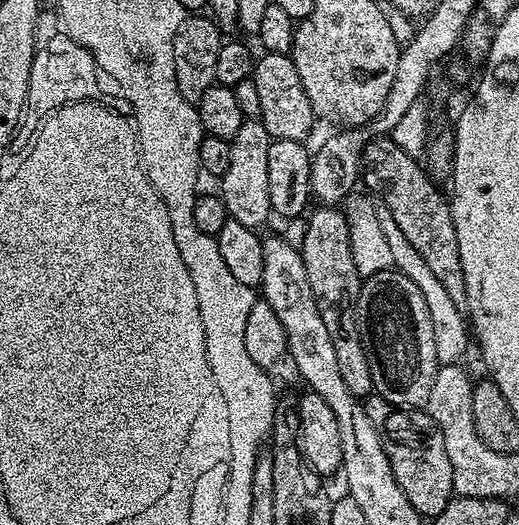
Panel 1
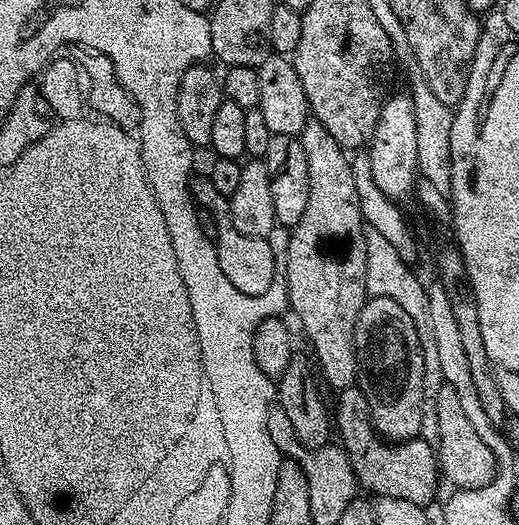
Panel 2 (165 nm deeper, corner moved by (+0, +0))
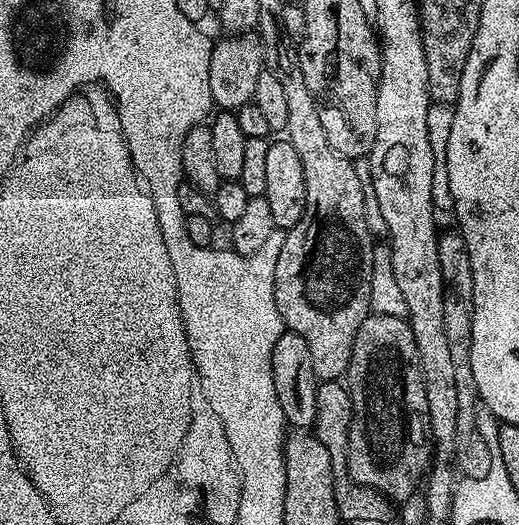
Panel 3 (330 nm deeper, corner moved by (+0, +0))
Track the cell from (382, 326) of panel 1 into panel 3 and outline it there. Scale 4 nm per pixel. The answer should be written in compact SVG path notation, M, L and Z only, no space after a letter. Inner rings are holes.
M370 314L358 326L346 387L352 399L352 428L348 432L350 478L378 490L393 502L403 502L418 492L430 468L426 390L414 334L405 317Z

